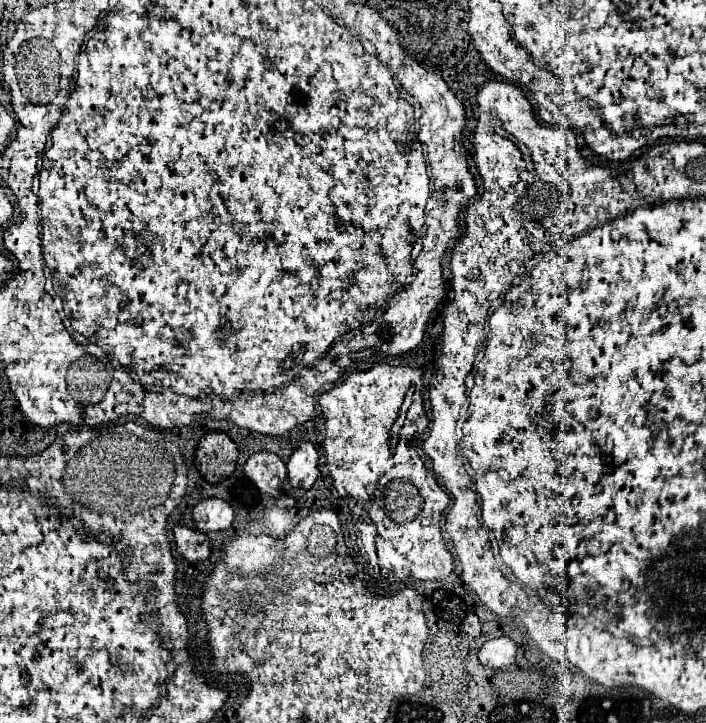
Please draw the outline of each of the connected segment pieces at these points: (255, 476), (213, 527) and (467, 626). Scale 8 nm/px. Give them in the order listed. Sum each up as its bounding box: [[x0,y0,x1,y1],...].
[[243,452,287,494],[193,498,233,532],[463,614,481,638]]

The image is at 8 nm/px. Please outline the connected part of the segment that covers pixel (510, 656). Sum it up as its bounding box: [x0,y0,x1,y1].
[479,636,517,668]

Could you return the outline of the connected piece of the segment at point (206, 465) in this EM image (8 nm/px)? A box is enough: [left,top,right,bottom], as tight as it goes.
[195,432,237,482]

